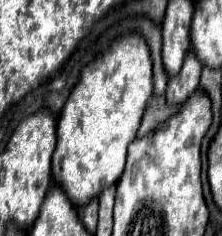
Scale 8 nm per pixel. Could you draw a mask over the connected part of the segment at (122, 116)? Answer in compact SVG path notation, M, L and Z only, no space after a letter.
M132 33L116 39L110 51L98 55L88 67L82 69L80 81L72 89L60 119L58 119L58 143L52 159L52 177L74 205L86 205L98 197L106 187L114 185L126 165L126 149L136 139L140 119L144 115L146 103L152 95L152 57L144 37Z

